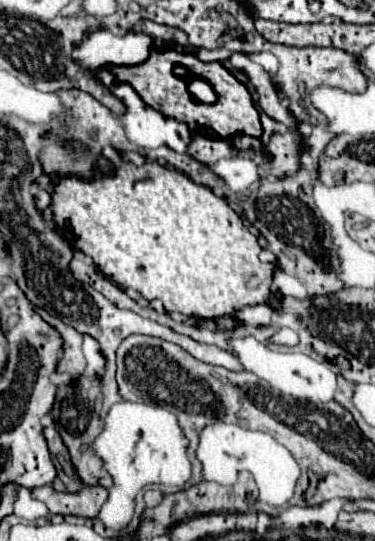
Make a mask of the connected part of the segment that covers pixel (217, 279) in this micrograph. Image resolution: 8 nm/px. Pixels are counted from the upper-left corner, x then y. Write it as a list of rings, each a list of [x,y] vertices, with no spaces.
[[[127,161],[123,167],[111,169],[111,175],[101,177],[83,179],[77,175],[63,175],[53,181],[49,209],[53,223],[61,231],[65,231],[65,225],[73,229],[69,243],[77,251],[89,255],[103,275],[125,289],[137,289],[149,301],[161,299],[169,313],[179,311],[209,321],[233,315],[249,305],[267,303],[269,299],[273,265],[259,261],[261,247],[257,237],[251,235],[241,217],[209,187],[157,161],[147,161],[139,167]]]

